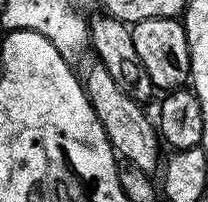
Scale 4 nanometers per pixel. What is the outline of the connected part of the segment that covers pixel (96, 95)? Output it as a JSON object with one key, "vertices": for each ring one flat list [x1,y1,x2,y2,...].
{"vertices":[[105,68,97,69,91,82,93,88,85,94,91,100,91,106,99,118,99,122,104,126,112,149,121,159,134,164,136,168,140,168,147,175,155,177,159,168,160,171,162,168,162,158,160,162,160,146,162,147,162,144,155,123,150,122,139,104,127,95,129,93,114,81,110,72]]}

